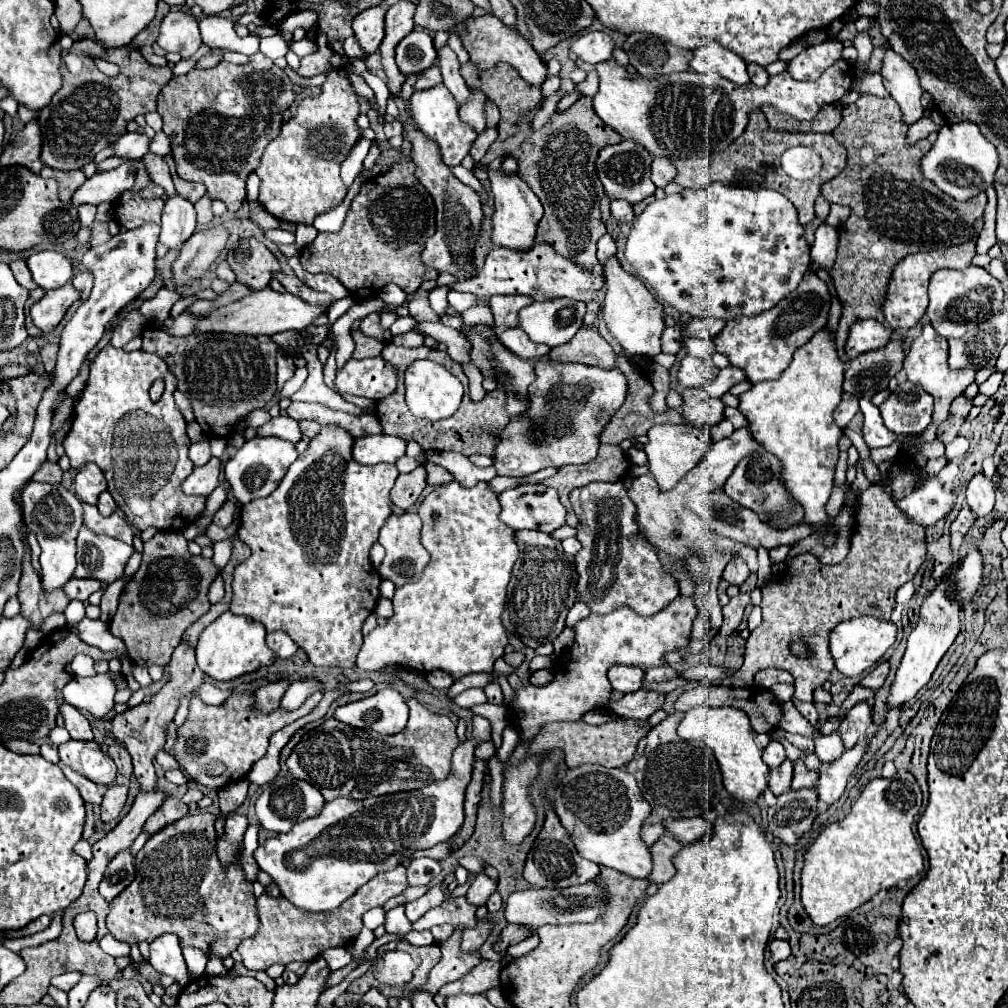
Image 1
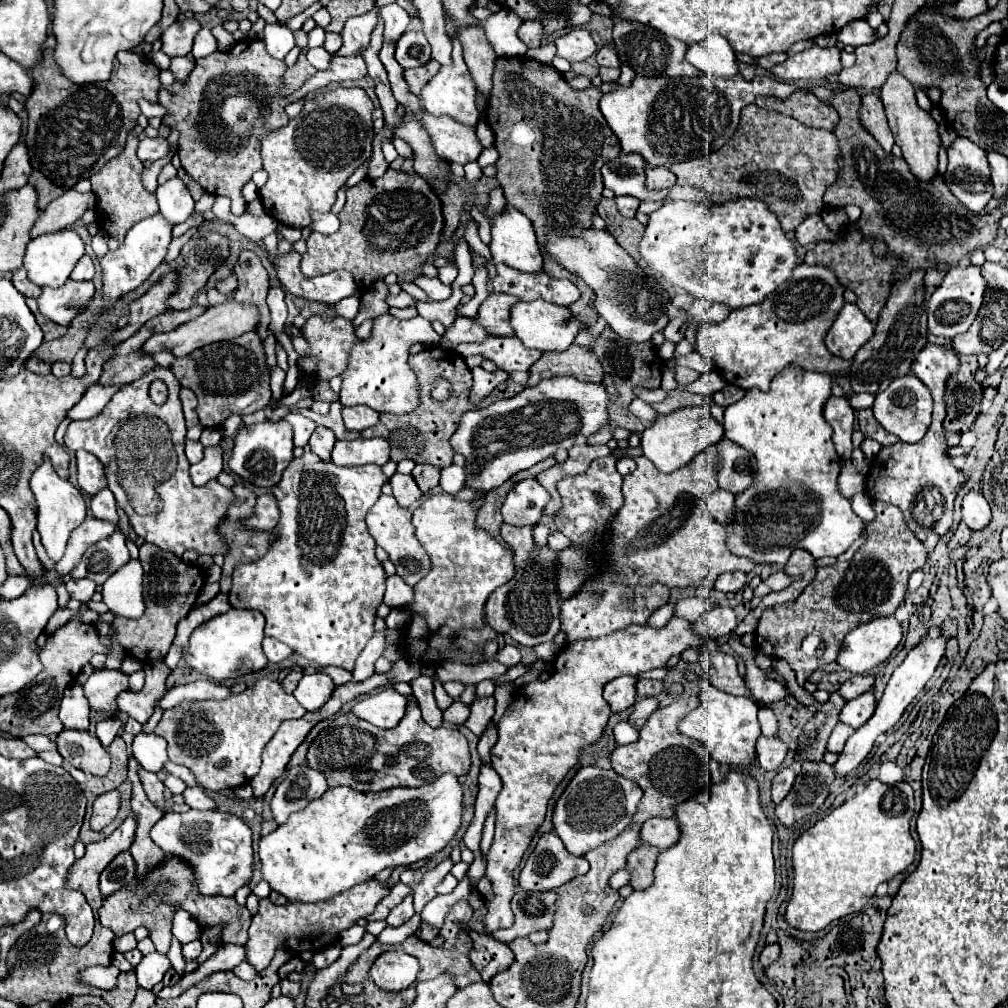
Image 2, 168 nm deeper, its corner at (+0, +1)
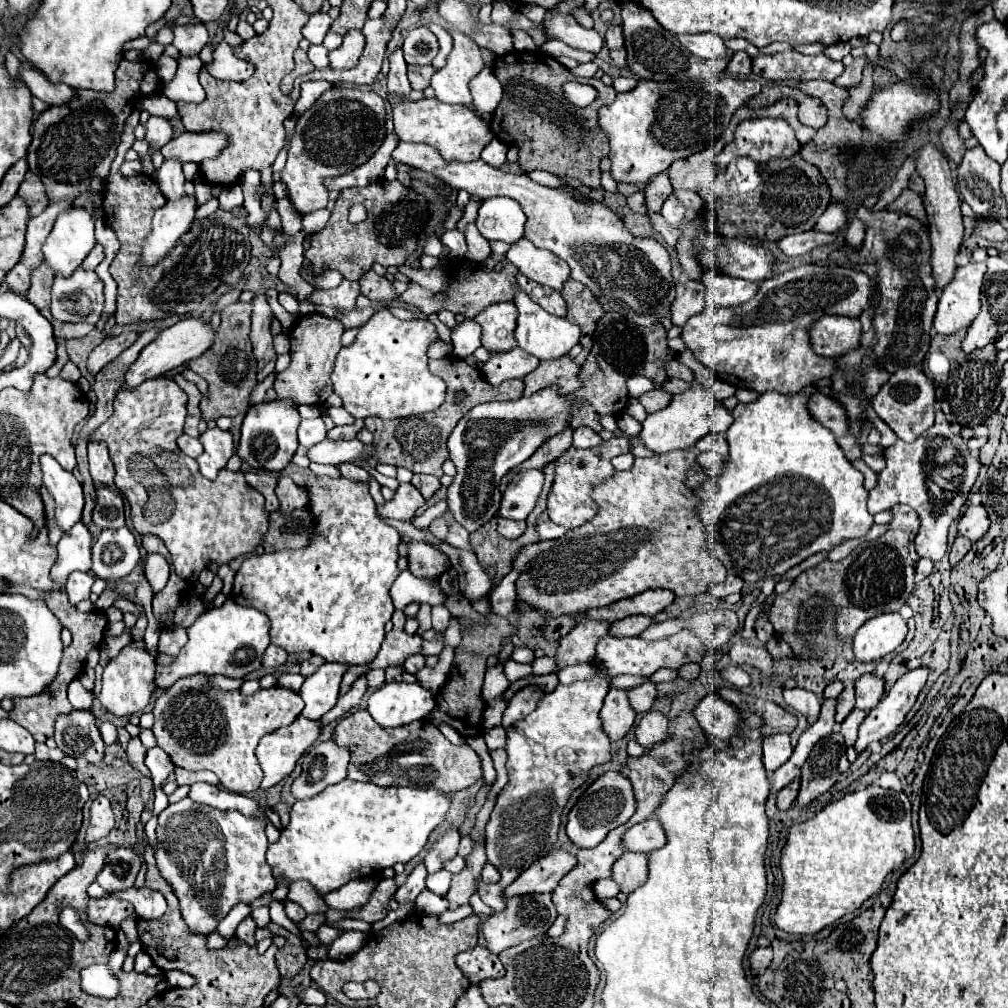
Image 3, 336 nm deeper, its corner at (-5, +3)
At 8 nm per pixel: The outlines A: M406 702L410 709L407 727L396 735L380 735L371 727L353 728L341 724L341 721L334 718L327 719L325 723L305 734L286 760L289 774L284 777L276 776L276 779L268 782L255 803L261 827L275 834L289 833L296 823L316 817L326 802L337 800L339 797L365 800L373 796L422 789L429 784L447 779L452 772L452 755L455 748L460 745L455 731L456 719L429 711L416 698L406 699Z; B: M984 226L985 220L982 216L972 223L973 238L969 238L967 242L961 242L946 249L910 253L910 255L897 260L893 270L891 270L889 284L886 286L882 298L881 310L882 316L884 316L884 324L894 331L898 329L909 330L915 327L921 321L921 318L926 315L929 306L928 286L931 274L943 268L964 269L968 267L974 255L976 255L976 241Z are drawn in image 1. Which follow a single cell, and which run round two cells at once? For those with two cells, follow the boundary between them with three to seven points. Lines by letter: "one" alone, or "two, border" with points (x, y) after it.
A: two, border (289, 775), (312, 784), (326, 801)
B: one

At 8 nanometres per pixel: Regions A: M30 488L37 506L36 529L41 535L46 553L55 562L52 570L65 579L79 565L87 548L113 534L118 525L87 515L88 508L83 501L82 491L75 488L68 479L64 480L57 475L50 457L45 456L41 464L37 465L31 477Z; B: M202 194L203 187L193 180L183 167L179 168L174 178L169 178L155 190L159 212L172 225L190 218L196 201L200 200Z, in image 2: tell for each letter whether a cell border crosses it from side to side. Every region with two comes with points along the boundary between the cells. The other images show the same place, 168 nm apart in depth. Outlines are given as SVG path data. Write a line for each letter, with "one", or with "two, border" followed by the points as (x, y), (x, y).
A: two, border (86, 514), (85, 518), (71, 531), (64, 553), (56, 563)
B: two, border (177, 174), (187, 188), (195, 201)

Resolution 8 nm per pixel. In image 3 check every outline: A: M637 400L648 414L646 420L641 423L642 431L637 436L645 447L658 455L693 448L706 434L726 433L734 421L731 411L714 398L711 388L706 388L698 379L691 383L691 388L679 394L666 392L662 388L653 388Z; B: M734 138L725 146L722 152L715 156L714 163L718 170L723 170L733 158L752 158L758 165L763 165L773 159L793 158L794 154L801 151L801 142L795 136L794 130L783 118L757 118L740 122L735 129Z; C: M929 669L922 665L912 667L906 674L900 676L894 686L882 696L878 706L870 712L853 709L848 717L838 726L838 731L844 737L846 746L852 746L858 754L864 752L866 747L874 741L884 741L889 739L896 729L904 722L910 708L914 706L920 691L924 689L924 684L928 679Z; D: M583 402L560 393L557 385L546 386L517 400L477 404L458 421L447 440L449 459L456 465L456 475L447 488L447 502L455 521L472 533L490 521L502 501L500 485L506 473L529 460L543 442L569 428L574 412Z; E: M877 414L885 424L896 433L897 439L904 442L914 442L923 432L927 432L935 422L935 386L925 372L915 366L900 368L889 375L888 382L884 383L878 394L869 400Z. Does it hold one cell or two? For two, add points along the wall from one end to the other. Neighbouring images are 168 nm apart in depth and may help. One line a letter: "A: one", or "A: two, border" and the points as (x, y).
A: two, border (673, 394), (670, 401), (664, 407), (648, 414)
B: one
C: two, border (867, 713), (858, 726), (853, 743), (854, 746)
D: one
E: one

